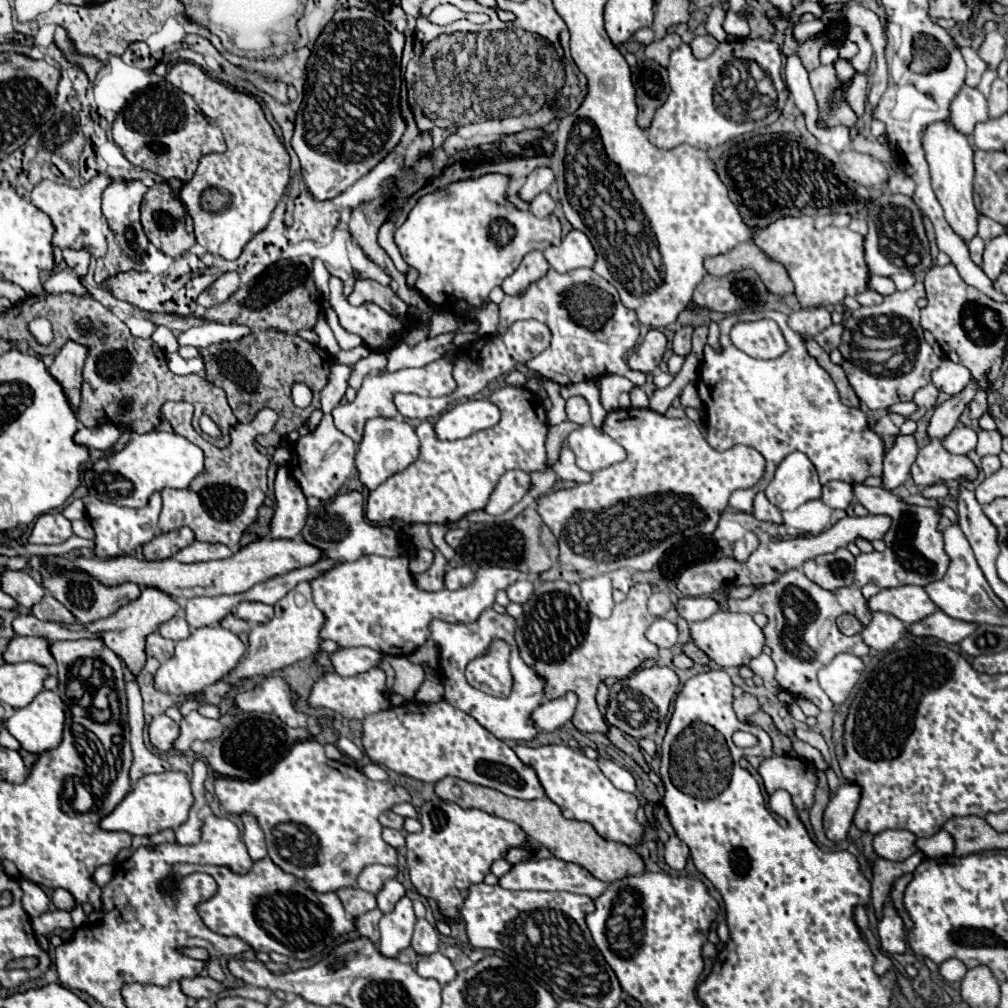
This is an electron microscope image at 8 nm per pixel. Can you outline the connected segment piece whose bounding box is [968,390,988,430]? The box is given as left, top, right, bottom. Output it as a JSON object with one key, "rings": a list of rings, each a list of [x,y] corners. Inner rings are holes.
{"rings":[[[980,390],[980,392],[976,392],[976,396],[974,396],[974,400],[970,402],[970,416],[972,416],[972,426],[974,426],[974,430],[980,430],[978,428],[978,422],[976,422],[976,418],[978,416],[982,416],[984,412],[986,412],[986,390]]]}

